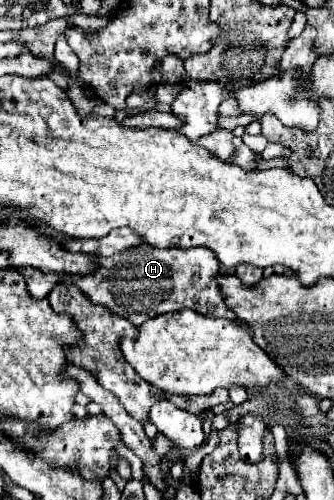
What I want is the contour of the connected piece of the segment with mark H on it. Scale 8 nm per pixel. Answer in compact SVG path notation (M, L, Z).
M151 245L131 247L113 257L99 257L97 269L91 275L57 275L57 273L43 273L33 267L19 267L17 271L23 275L27 283L27 291L33 299L43 299L51 293L53 285L73 283L85 293L93 303L107 307L111 313L125 317L135 327L143 325L147 319L153 319L163 313L179 311L183 307L191 307L201 315L207 317L227 317L235 319L233 313L225 307L219 285L215 281L219 273L219 261L207 247L193 247L193 249L157 249Z

